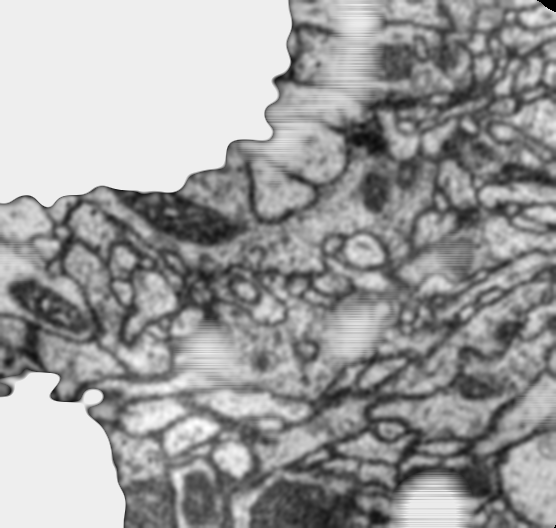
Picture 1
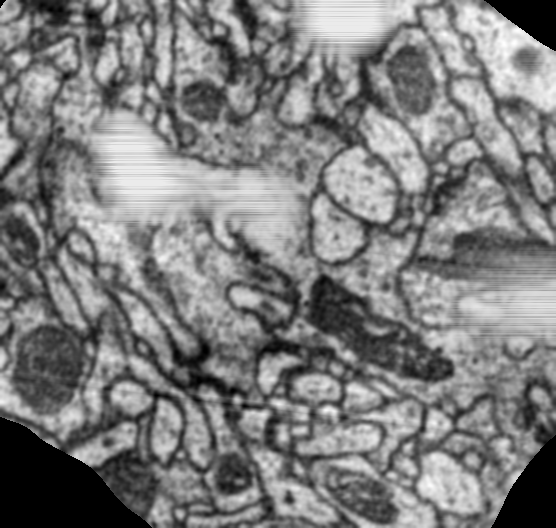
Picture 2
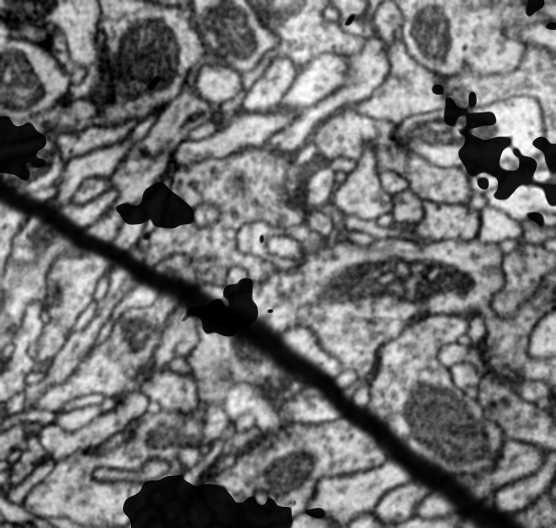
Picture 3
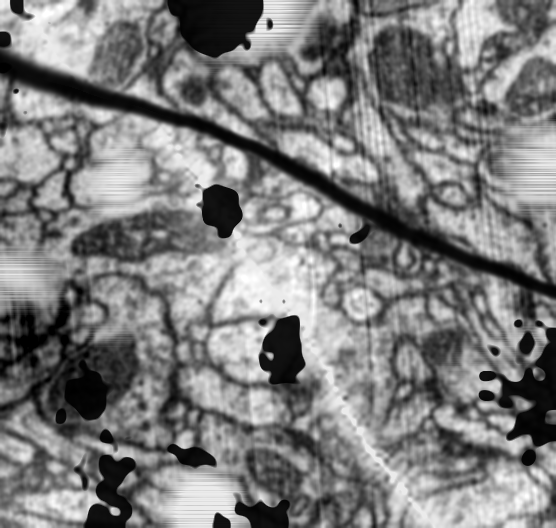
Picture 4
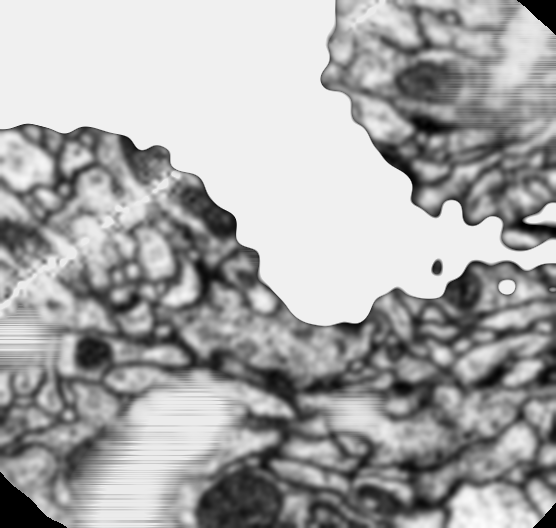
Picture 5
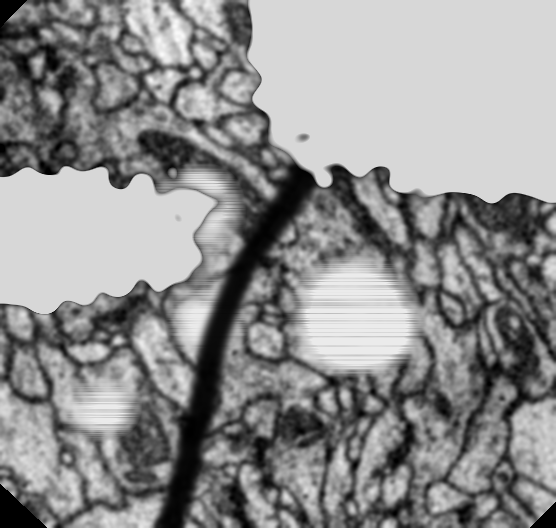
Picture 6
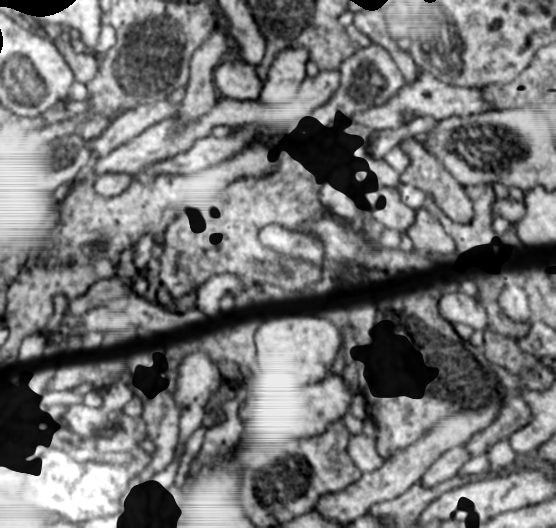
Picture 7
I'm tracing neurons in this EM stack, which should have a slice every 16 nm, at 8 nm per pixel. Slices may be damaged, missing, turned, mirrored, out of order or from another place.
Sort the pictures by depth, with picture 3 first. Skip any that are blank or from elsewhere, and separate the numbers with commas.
3, 1, 4, 6, 5, 2, 7

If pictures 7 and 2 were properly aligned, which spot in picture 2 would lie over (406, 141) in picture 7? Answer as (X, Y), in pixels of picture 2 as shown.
(298, 451)

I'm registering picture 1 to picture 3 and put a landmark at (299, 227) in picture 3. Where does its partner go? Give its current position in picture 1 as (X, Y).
(222, 299)

